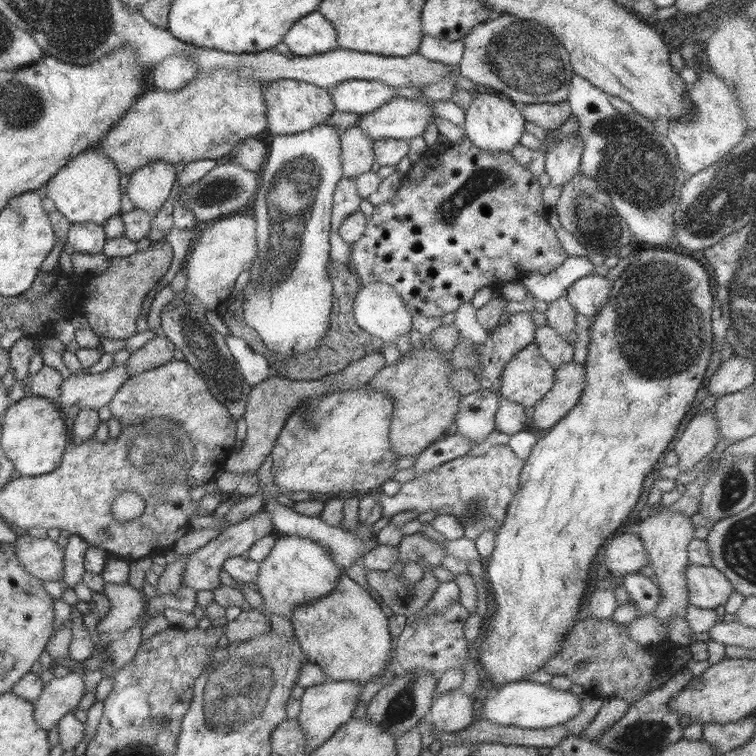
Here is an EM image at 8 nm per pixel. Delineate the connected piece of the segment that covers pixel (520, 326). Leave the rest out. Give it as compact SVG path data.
M530 311L518 312L516 314L507 315L505 321L489 332L487 341L478 345L478 351L482 354L480 358L480 366L472 368L481 389L499 389L502 386L502 374L505 364L518 352L521 348L527 347L528 344L535 342L536 324L532 319Z

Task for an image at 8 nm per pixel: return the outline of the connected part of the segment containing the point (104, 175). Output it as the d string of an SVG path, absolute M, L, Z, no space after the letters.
M86 149L54 176L44 187L44 195L50 198L71 223L93 222L103 225L111 216L121 214L121 173L116 164L100 149Z

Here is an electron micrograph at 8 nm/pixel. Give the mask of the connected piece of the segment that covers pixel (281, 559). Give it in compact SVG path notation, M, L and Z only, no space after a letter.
M283 535L281 538L276 539L275 545L272 547L270 554L259 563L259 574L257 581L254 581L256 586L258 586L258 593L262 595L262 608L266 612L266 618L269 619L269 615L278 615L283 616L286 620L292 620L292 612L294 612L294 608L296 606L300 606L300 604L310 604L310 602L314 602L314 600L318 598L324 598L324 596L330 596L334 589L336 589L336 584L340 579L340 576L343 576L343 570L335 563L329 548L326 548L322 543L317 543L317 540L313 538L298 536L298 535Z

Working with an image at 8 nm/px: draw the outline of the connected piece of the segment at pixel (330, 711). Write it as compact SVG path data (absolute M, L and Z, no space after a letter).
M328 680L322 684L306 688L304 695L300 699L301 709L296 722L300 724L300 727L305 732L307 754L324 744L342 725L352 719L354 710L359 704L363 687L360 683L354 681Z

